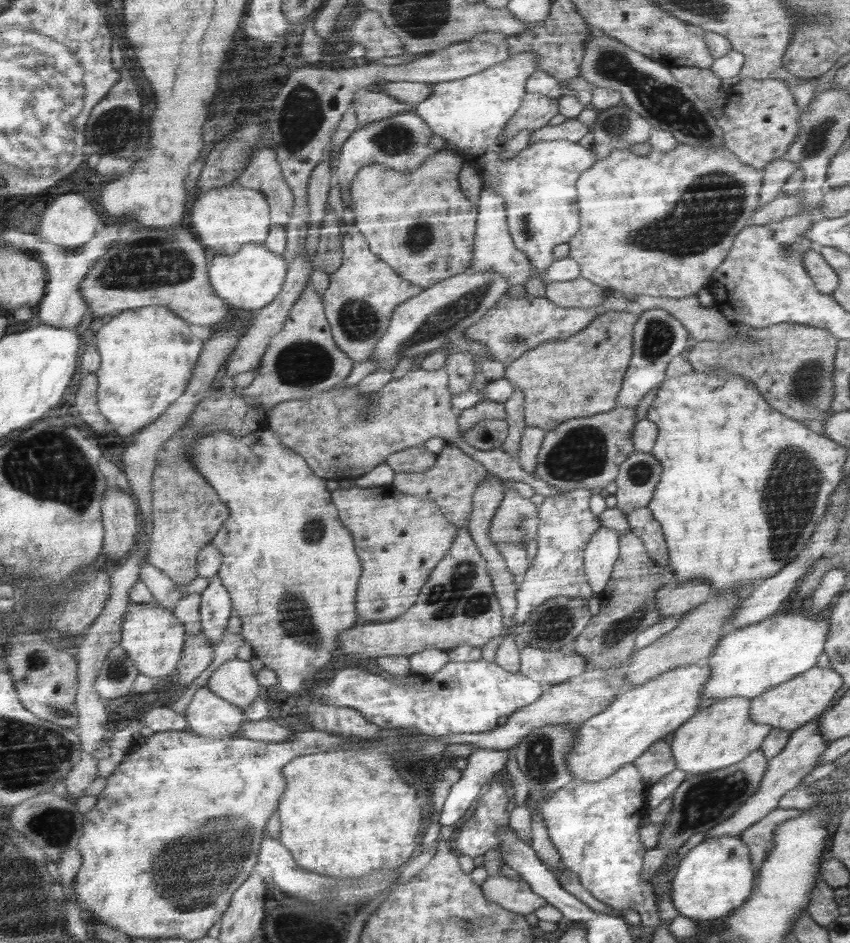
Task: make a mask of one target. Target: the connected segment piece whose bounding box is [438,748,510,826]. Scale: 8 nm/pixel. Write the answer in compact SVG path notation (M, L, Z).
M477 748L467 758L463 778L452 784L450 794L440 813L440 826L453 826L460 818L467 816L475 806L480 789L494 778L495 774L506 769L508 750Z

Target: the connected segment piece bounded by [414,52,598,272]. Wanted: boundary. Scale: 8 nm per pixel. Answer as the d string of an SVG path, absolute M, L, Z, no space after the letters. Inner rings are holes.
M522 52L522 54L514 54L514 56L508 56L504 62L500 62L500 64L496 64L479 72L478 74L474 74L472 76L452 80L448 82L438 82L432 83L432 94L426 99L422 100L415 106L414 112L423 117L423 119L430 126L430 130L433 134L438 134L438 137L442 138L442 141L446 145L451 145L452 147L457 147L459 150L455 152L455 155L464 157L464 162L469 162L472 167L475 167L477 171L477 176L482 180L483 188L492 188L491 190L498 194L504 202L506 208L507 222L508 228L511 230L511 237L515 243L515 247L525 254L531 259L531 264L536 268L538 272L543 272L546 268L549 268L554 262L554 250L556 246L560 244L566 244L570 242L570 239L574 238L577 230L579 229L579 207L577 204L577 188L576 182L579 180L580 174L582 172L588 171L594 164L596 164L598 158L592 149L586 150L580 146L579 143L572 143L566 140L556 140L556 141L544 141L544 142L536 142L535 144L529 144L526 146L517 156L513 156L513 158L509 158L509 160L501 160L501 155L505 152L505 147L507 146L507 140L505 140L505 136L503 133L507 128L506 124L508 124L508 120L512 119L512 116L515 116L515 113L519 110L520 104L523 102L524 95L527 92L527 82L528 78L531 78L532 73L538 69L538 58L536 58L536 54L532 54L532 52Z

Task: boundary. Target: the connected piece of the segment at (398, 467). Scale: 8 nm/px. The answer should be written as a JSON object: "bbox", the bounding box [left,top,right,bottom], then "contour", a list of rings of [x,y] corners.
{"bbox":[386,444,436,473],"contour":[[[423,444],[387,456],[386,463],[395,473],[426,472],[436,462],[436,454]]]}

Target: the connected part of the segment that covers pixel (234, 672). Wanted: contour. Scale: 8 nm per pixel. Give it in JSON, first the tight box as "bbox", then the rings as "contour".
{"bbox":[208,656,260,711],"contour":[[[237,656],[222,664],[208,682],[208,688],[244,711],[259,696],[260,686],[257,676],[253,674],[252,665]]]}

